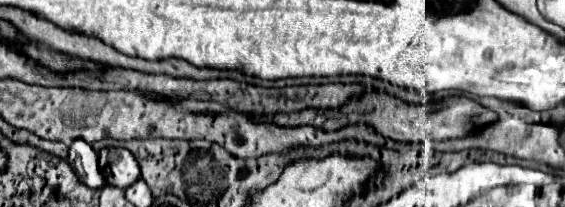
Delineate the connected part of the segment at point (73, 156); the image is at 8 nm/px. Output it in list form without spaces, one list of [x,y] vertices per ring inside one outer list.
[[[74,140],[68,148],[68,162],[74,168],[76,176],[90,188],[100,188],[106,184],[98,168],[98,154],[92,146],[82,140]]]

